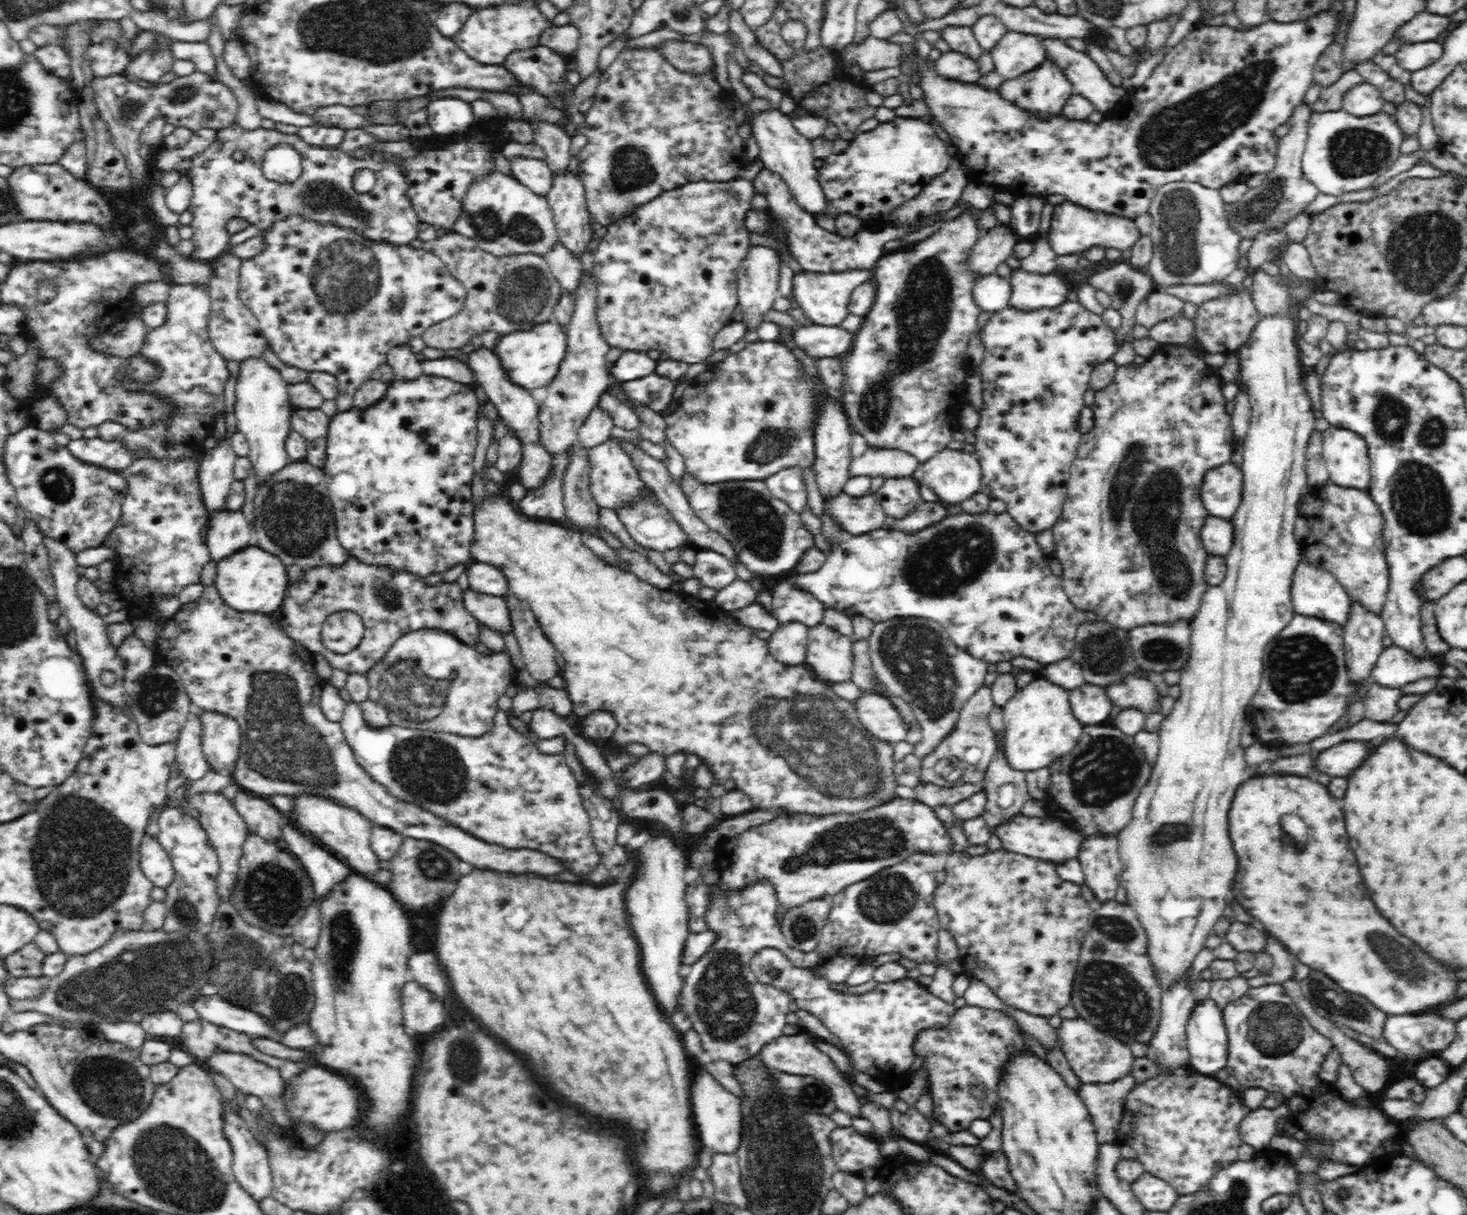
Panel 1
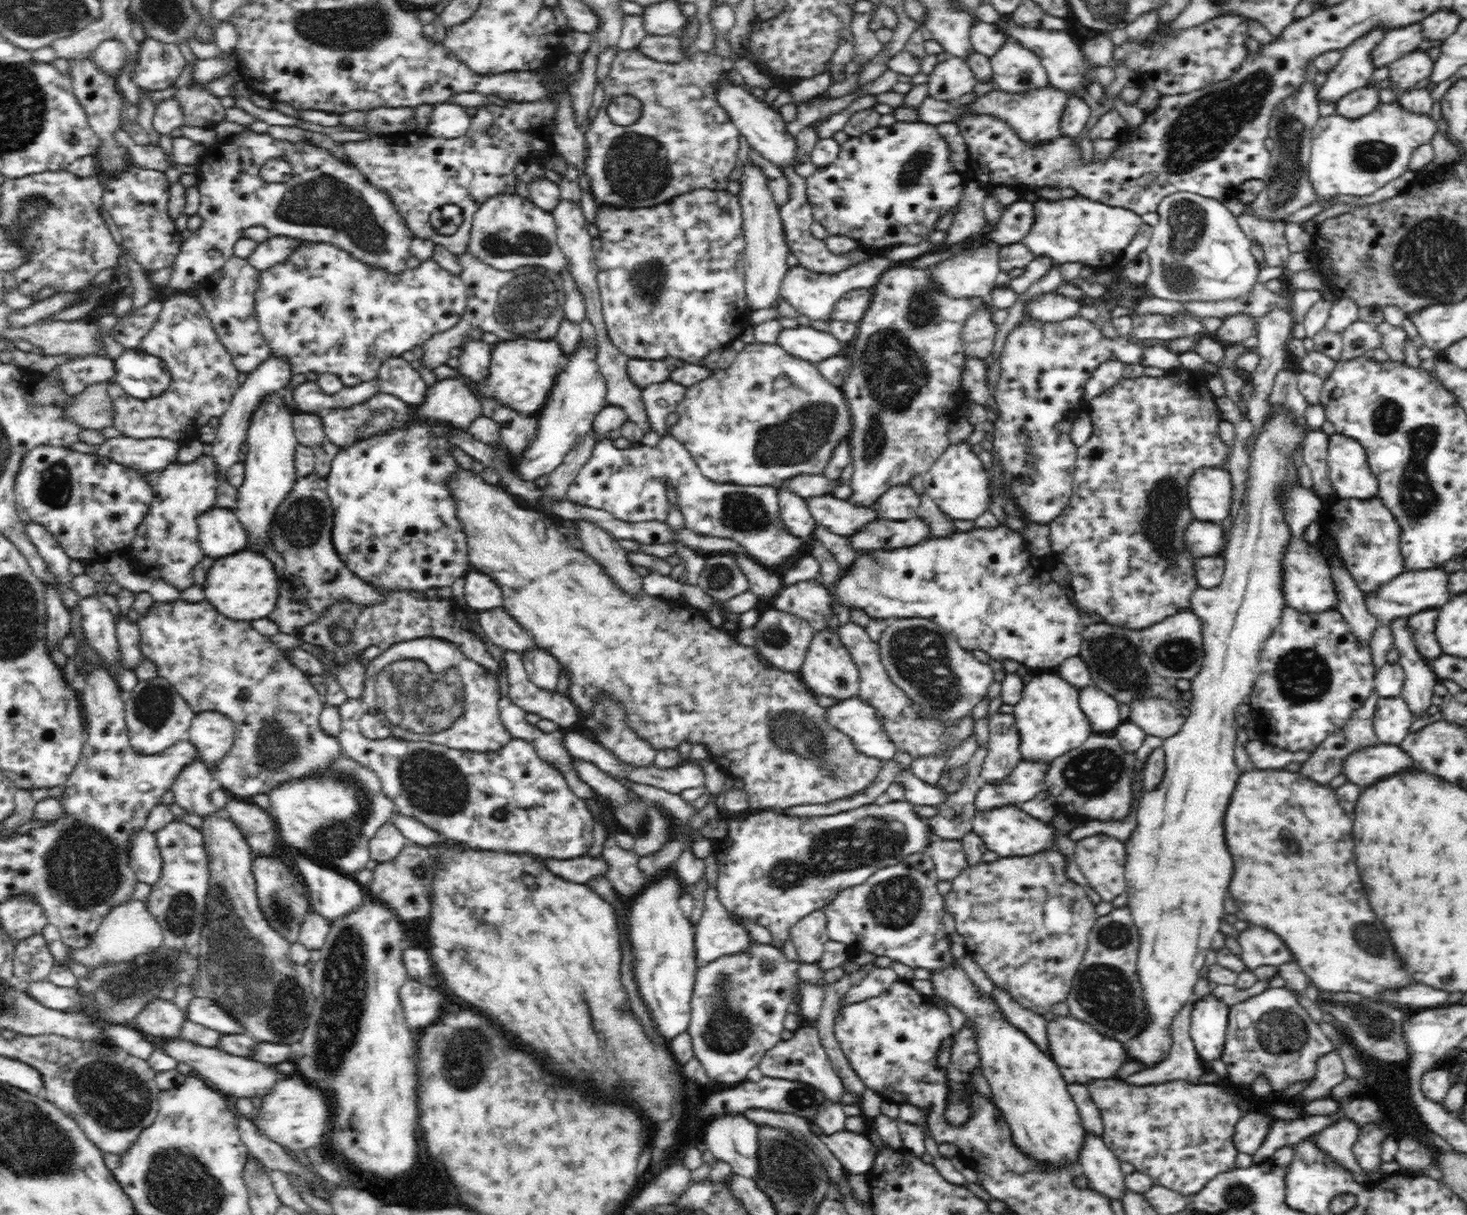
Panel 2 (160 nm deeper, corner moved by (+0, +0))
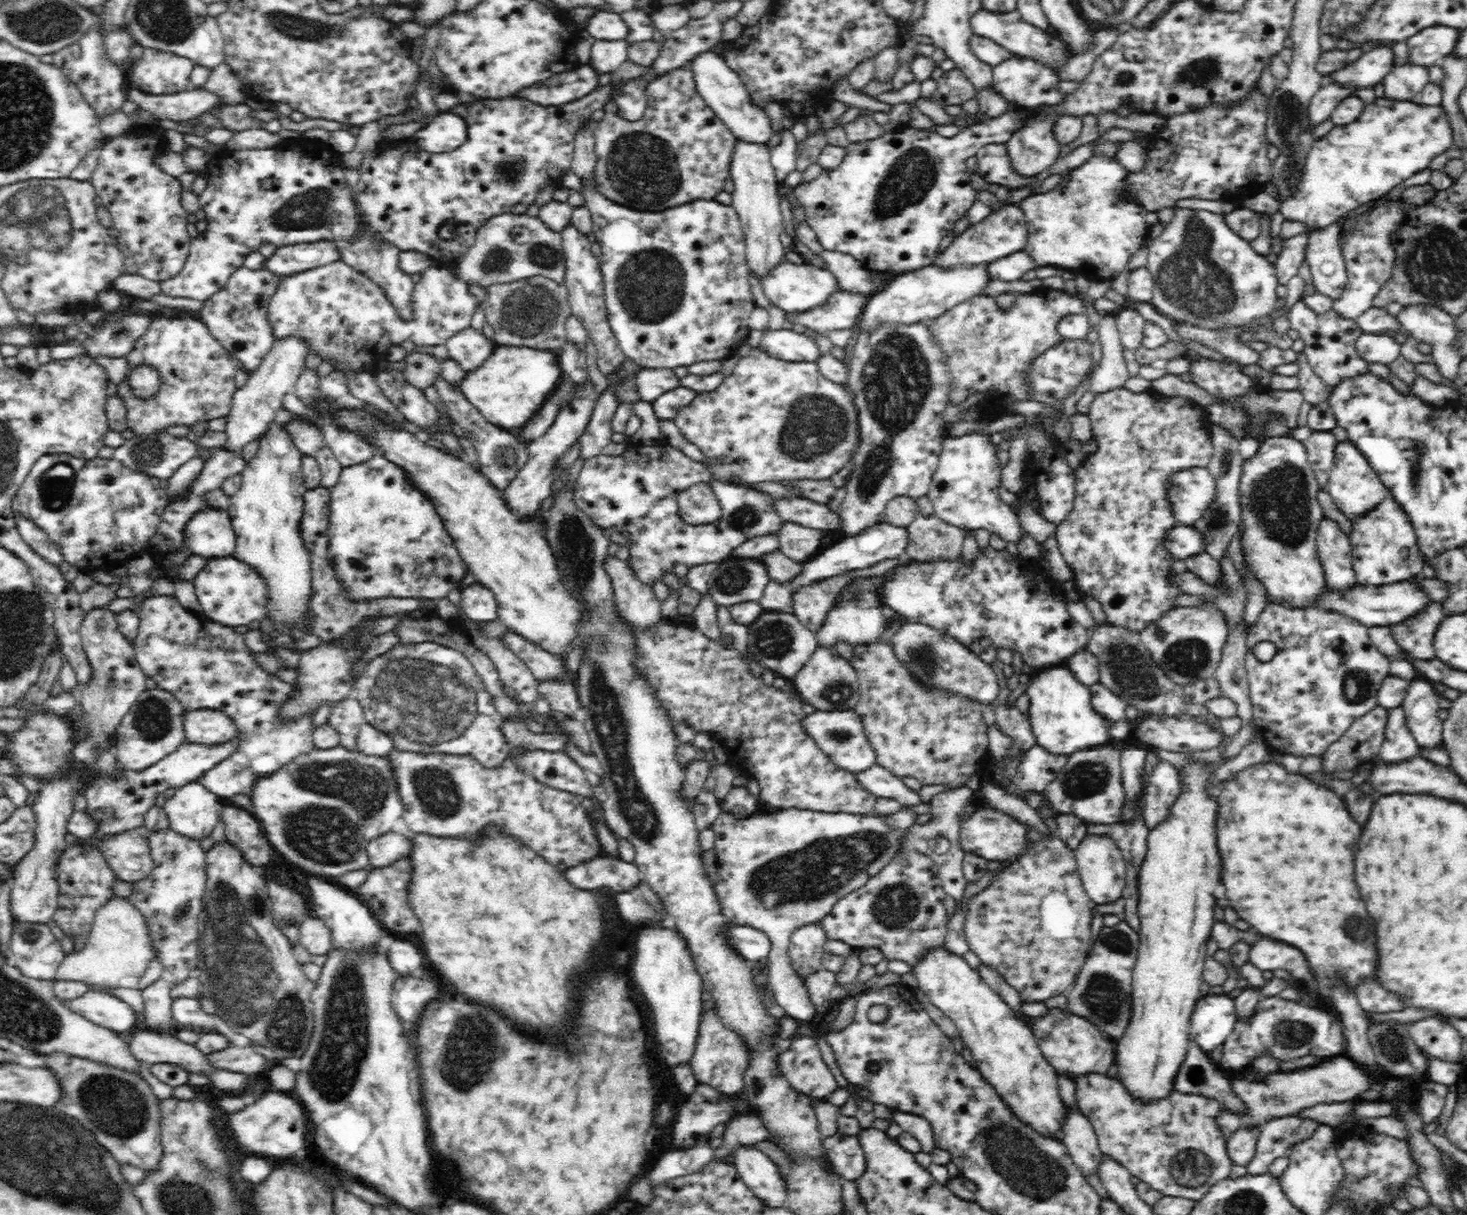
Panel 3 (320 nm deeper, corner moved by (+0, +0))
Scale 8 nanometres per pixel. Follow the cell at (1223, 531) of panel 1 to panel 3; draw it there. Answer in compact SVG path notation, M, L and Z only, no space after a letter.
M1193 525L1176 526L1168 536L1169 552L1178 561L1206 553L1204 536Z

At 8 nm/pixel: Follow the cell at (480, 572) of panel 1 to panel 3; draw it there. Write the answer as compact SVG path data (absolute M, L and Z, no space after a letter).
M480 583L463 586L461 592L461 609L470 621L495 621L498 617L498 601L494 593Z

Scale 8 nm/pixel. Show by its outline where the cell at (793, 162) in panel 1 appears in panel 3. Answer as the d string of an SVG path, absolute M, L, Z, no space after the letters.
M706 52L692 60L691 66L695 73L698 93L739 140L758 145L766 145L770 142L770 138L776 133L772 119L762 106L753 102L751 93L742 82L741 76L732 67L727 66L724 58L712 52Z

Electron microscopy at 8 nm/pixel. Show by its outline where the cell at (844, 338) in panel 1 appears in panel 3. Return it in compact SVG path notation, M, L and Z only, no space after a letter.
M801 329L763 331L759 346L776 358L790 362L817 362L822 356L820 346Z

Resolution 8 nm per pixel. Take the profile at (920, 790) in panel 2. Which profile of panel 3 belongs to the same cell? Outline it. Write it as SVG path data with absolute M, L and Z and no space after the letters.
M874 763L870 768L859 773L860 781L867 790L870 790L878 798L892 798L900 801L902 806L919 806L925 800L922 796L906 786L902 777L888 770L880 763Z

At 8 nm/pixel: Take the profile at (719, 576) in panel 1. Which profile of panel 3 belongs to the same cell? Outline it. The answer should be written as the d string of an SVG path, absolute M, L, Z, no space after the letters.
M730 557L717 563L706 592L718 605L730 606L737 602L758 601L770 576L768 570L757 560L745 557Z

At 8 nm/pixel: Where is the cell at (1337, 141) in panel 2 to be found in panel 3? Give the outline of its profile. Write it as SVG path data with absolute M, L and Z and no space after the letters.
M1385 97L1377 98L1374 103L1366 106L1364 113L1358 120L1347 125L1335 125L1330 132L1327 132L1325 135L1322 135L1322 138L1318 138L1318 140L1313 142L1308 156L1306 157L1306 167L1304 175L1302 176L1302 181L1298 187L1298 192L1294 192L1294 195L1287 201L1280 203L1279 211L1282 212L1282 216L1284 216L1285 220L1299 221L1311 226L1311 228L1321 229L1324 228L1324 226L1336 222L1336 220L1342 218L1342 216L1346 216L1347 212L1358 208L1366 202L1376 200L1388 194L1394 187L1399 186L1413 175L1428 168L1432 159L1446 152L1446 150L1451 147L1451 128L1447 119L1448 117L1446 117L1446 113L1444 113L1441 106L1419 106L1418 104L1413 104L1411 101L1391 100Z

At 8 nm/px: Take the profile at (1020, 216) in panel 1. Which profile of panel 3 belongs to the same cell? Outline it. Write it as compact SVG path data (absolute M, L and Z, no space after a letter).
M1002 204L998 209L992 210L982 222L970 225L957 235L952 243L938 254L934 263L941 267L989 263L1001 256L1024 249L1028 235L1026 217L1020 204Z

